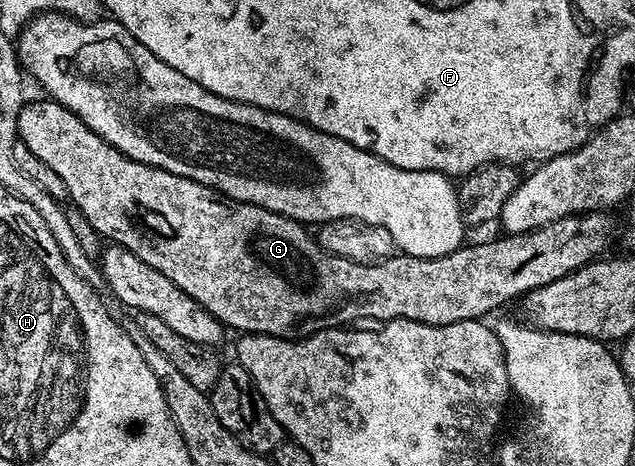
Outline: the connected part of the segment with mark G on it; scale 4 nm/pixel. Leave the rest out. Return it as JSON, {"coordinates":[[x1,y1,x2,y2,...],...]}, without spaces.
{"coordinates":[[54,100,42,101,28,101,21,108,21,112,17,116,18,141,23,142,25,148,29,148,29,152,33,152,33,156,45,160,45,164,49,164,49,168,53,168,53,172,57,172,57,176,61,176,61,180,65,180,67,198,70,201,75,201,74,209,83,214,85,220,89,220,91,227,99,233,100,239,116,246,124,246,129,252,133,252,133,256,145,260,145,264,149,264,149,268,157,268,157,272,161,272,161,276,173,280,173,284,177,284,177,288,181,288,181,292,193,296,193,300,197,300,197,304,205,307,218,322,223,323,224,327,231,329,232,326,233,329,239,330,238,332,243,334,272,334,275,338,286,338,292,333,290,330,298,322,307,322,310,318,323,318,326,314,340,314,343,318,383,318,379,320,408,318,414,322,424,322,430,326,444,326,454,322,479,320,487,316,483,314,493,313,498,306,503,306,506,302,513,301,514,298,515,301,522,299,524,294,533,292,533,288,553,284,553,280,561,280,565,275,572,274,575,270,587,265,588,262,596,261,606,251,603,249,610,244,611,237,614,234,616,237,617,234,617,226,615,230,615,222,610,218,610,213,602,210,592,210,590,214,574,214,524,234,504,233,503,238,495,238,492,242,479,242,476,246,464,244,458,250,453,251,452,254,437,256,436,258,411,258,408,254,400,253,398,256,391,256,374,264,350,262,344,258,338,258,335,254,326,254,319,246,316,235,312,231,310,234,307,231,310,229,304,223,296,222,293,218,286,218,285,215,272,210,261,208,257,204,249,204,236,198,227,198,212,186,194,182,185,176,177,176,168,170,162,170,149,164,141,164,129,156,125,156,117,148,113,148,113,144,109,144,101,136,97,136,97,132,93,132,93,128,89,128,77,115,69,112,69,108,65,108,61,103]]}

